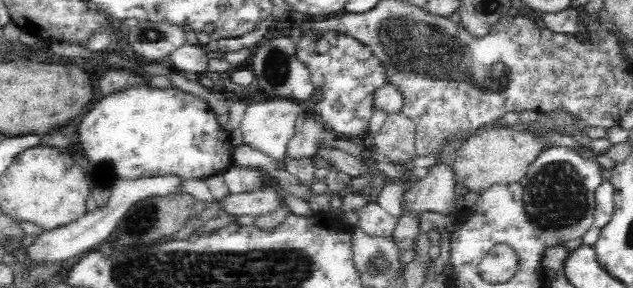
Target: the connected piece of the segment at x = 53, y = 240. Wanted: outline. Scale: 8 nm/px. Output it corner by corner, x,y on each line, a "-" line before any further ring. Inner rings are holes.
178,175
162,177
140,177
140,179
120,179
113,184
106,184
109,190
109,200
102,208
96,208
92,212
87,212
84,217
71,224
54,229
53,231
43,231
42,236
32,241
28,249
28,256
36,260
38,265
54,265
60,260
75,260
80,255
92,251
100,243
104,243
110,233
118,227
118,223
124,219
126,211
148,198
160,198
176,193
181,189
183,180

